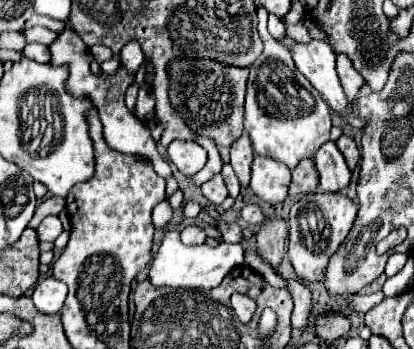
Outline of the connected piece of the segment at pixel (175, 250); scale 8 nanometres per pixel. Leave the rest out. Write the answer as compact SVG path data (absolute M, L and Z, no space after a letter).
M167 229L161 237L161 247L157 251L157 259L153 259L149 269L149 281L153 287L173 287L173 289L213 289L223 281L223 277L237 265L243 263L243 247L231 243L219 243L215 249L187 247L179 239L179 231Z

